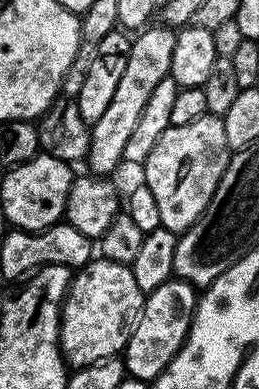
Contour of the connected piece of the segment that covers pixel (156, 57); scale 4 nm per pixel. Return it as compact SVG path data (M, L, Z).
M158 22L141 29L131 39L128 62L112 103L104 109L104 115L96 118L96 122L90 125L90 145L85 163L90 164L89 171L93 175L109 177L114 174L110 172L116 171L118 164L123 163L124 145L128 138L132 138L132 130L136 130L136 122L140 122L140 114L144 114L148 98L152 98L152 90L156 90L156 85L164 82L164 78L170 74L172 49L176 47L177 37L175 29Z

